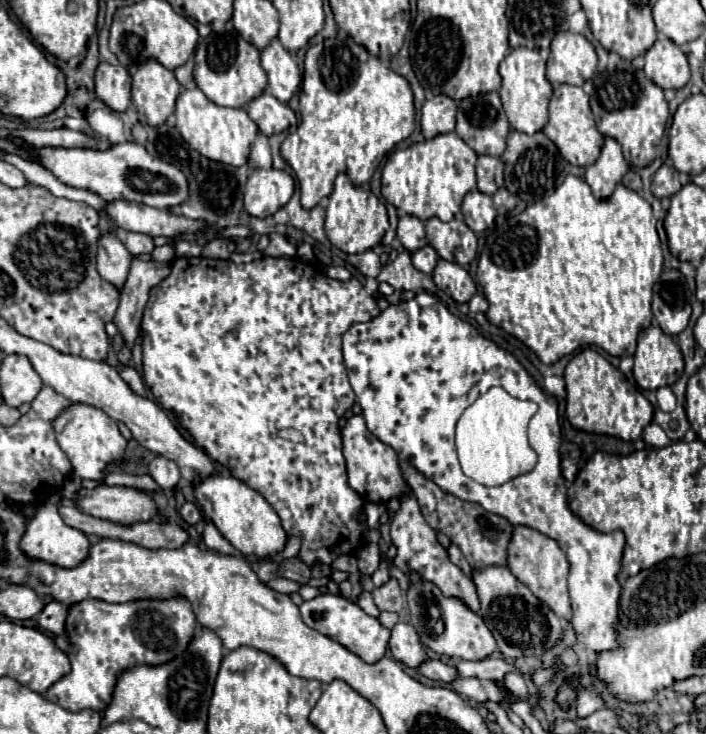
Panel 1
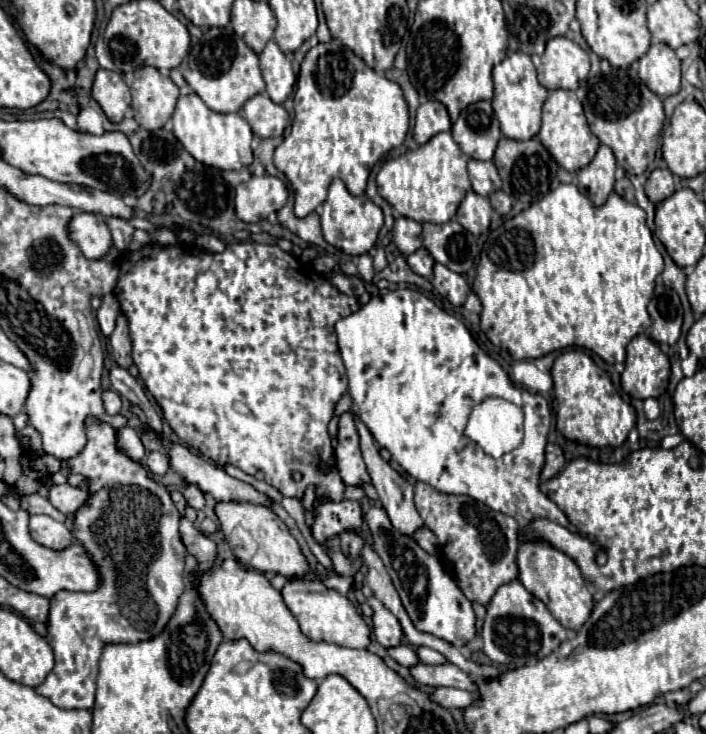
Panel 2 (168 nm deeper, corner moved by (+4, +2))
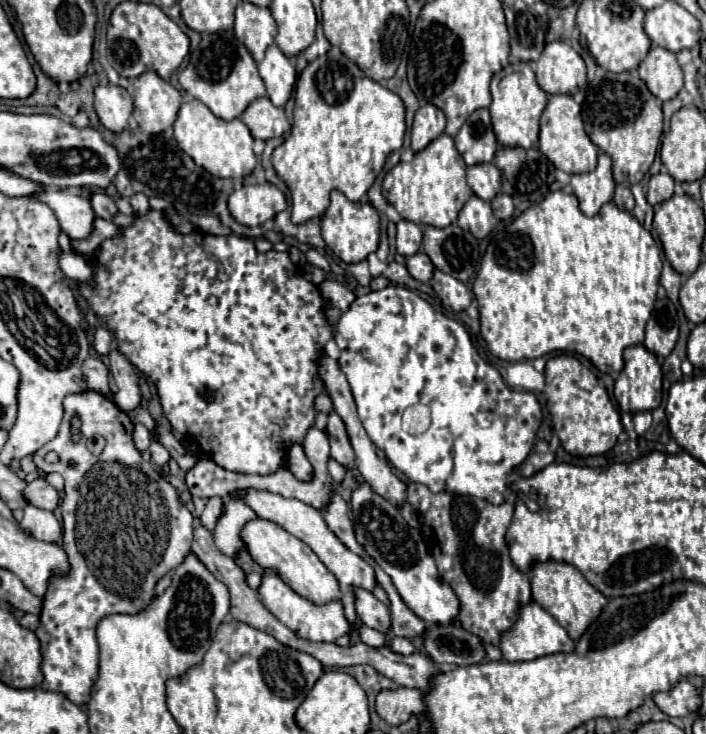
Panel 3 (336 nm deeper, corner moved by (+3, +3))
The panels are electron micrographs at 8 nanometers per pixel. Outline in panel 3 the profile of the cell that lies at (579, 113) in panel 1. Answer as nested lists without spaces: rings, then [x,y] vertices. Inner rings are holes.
[[[552,95],[542,119],[540,119],[540,151],[548,157],[548,161],[556,167],[562,169],[570,175],[574,173],[588,173],[596,165],[598,157],[598,147],[586,137],[584,125],[582,125],[582,115],[580,115],[580,105],[570,97],[570,95]]]

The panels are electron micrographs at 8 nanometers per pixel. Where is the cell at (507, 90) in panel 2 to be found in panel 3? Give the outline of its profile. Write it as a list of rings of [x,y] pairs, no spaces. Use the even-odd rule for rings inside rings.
[[[514,63],[502,69],[492,77],[490,83],[490,117],[492,117],[492,129],[500,145],[514,145],[522,149],[530,149],[538,141],[538,123],[540,115],[548,103],[548,95],[538,87],[534,71],[528,63]]]

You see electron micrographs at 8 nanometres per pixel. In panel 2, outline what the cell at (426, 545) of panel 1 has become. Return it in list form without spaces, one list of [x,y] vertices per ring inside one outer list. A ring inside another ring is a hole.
[[[355,416],[355,422],[357,422],[357,430],[359,430],[359,438],[361,438],[361,452],[363,452],[363,458],[365,458],[365,464],[367,464],[367,470],[371,474],[371,482],[379,494],[379,500],[381,500],[381,506],[383,510],[389,514],[389,520],[393,522],[393,528],[399,530],[401,534],[409,534],[411,538],[415,536],[415,532],[423,526],[421,522],[421,516],[417,514],[417,508],[413,504],[413,484],[403,478],[397,470],[391,468],[389,462],[385,462],[379,454],[379,444],[375,442],[375,438],[369,434],[367,426],[363,422],[359,422],[359,418]]]

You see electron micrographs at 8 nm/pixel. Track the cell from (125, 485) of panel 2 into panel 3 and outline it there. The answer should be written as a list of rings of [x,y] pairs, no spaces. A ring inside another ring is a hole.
[[[88,389],[86,393],[74,393],[62,401],[64,421],[58,435],[48,441],[42,449],[32,455],[32,461],[38,471],[56,471],[64,477],[64,497],[60,501],[62,523],[64,523],[64,543],[70,571],[58,577],[50,577],[48,591],[44,595],[44,605],[40,613],[40,625],[36,637],[42,651],[42,673],[46,691],[60,691],[76,703],[84,705],[90,697],[92,683],[98,675],[98,643],[96,643],[96,625],[104,615],[112,613],[138,613],[154,597],[156,581],[178,567],[184,557],[190,553],[192,543],[192,513],[186,505],[180,503],[176,489],[150,465],[142,459],[140,451],[132,441],[132,421],[128,413],[120,411],[106,395]],[[78,413],[82,419],[82,441],[72,443],[70,439],[70,419]],[[92,435],[102,435],[106,445],[100,455],[92,455],[86,447],[86,439]],[[48,451],[58,453],[56,463],[46,463],[44,455]]]

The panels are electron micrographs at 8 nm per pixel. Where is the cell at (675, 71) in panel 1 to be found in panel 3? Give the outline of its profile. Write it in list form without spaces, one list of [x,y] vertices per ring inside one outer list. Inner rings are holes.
[[[652,47],[646,59],[640,63],[640,77],[660,101],[674,99],[682,89],[682,69],[676,55],[662,47]]]

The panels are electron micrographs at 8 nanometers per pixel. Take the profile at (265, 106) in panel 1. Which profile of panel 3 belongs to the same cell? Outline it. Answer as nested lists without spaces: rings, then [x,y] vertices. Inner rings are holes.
[[[268,97],[256,99],[240,115],[240,121],[244,125],[248,125],[254,139],[262,139],[262,141],[282,137],[284,133],[290,131],[290,123],[288,123],[288,119],[284,115],[284,109],[274,107]]]

